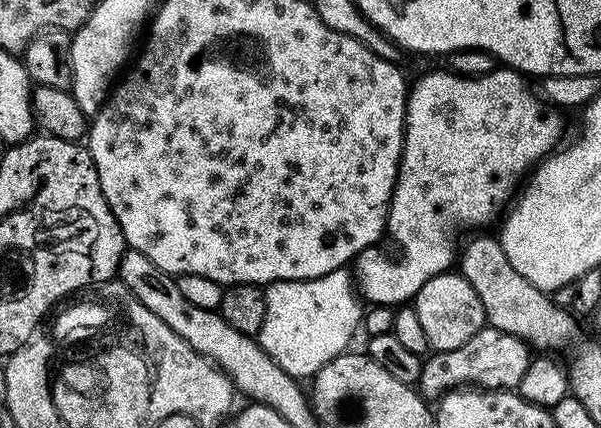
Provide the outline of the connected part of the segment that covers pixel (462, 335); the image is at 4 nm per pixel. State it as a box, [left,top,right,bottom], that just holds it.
[412,271,488,352]

